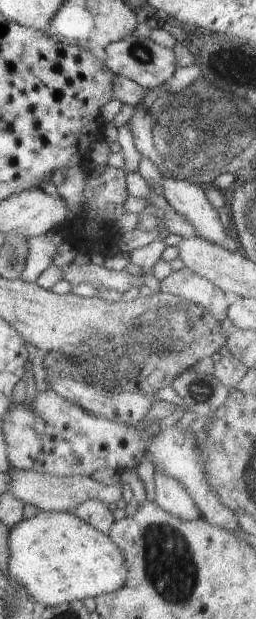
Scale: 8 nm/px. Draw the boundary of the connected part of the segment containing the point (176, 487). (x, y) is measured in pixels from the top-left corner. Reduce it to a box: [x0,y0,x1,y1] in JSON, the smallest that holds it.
[154,469,201,521]

